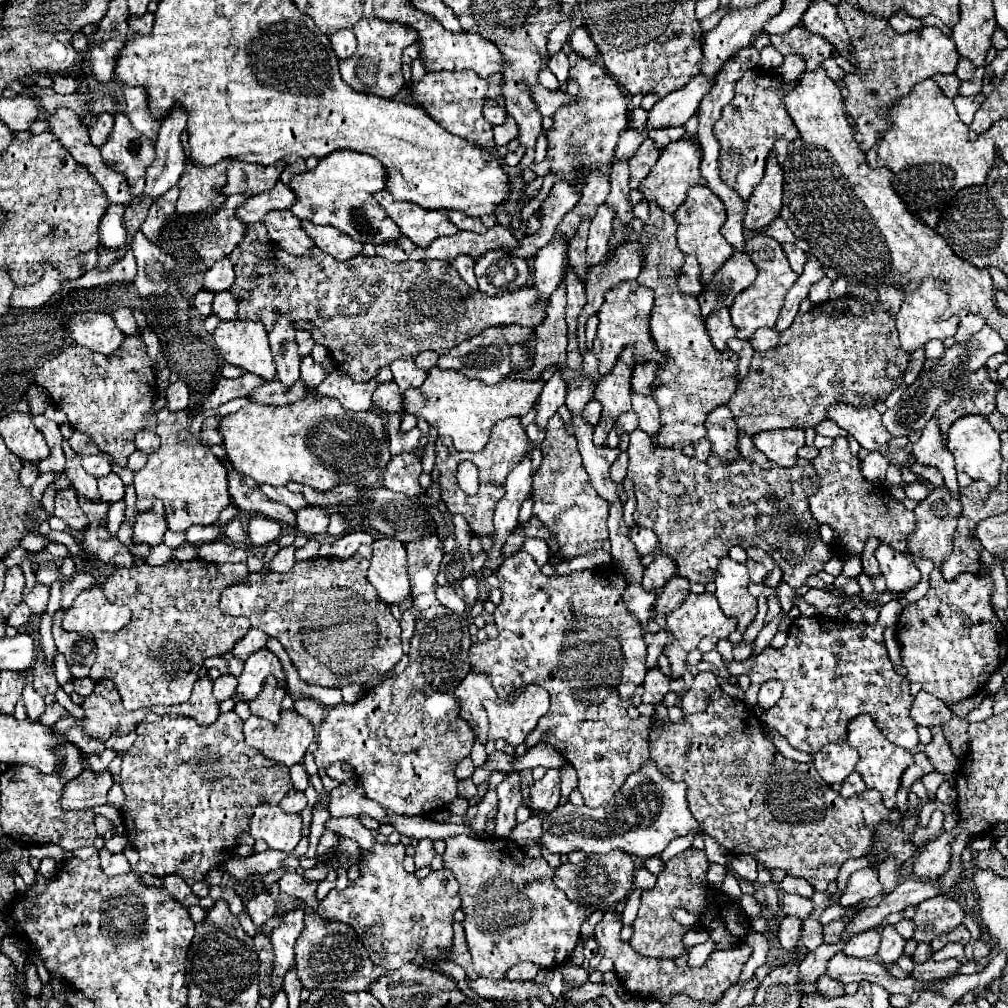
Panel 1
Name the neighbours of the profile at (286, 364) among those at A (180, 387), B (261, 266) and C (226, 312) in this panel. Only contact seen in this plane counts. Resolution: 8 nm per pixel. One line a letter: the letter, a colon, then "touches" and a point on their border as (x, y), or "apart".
A: apart
B: touches (290, 322)
C: apart

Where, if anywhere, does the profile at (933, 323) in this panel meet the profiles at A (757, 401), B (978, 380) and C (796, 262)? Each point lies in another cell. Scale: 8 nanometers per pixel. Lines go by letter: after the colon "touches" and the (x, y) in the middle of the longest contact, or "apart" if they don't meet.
A: touches (898, 338)
B: apart
C: apart

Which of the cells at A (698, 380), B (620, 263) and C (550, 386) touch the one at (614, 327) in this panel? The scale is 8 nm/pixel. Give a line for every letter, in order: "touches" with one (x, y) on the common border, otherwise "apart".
A: touches (649, 320)
B: touches (610, 288)
C: apart

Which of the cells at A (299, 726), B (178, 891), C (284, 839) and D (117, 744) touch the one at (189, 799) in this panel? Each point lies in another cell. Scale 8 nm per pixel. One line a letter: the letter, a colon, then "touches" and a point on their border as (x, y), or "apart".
A: touches (259, 751)
B: touches (179, 876)
C: touches (256, 809)
D: touches (133, 742)

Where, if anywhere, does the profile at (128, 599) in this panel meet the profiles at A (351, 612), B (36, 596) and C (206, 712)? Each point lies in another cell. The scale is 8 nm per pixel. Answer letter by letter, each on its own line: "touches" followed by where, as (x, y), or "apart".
A: touches (230, 614)
B: apart
C: touches (191, 691)

